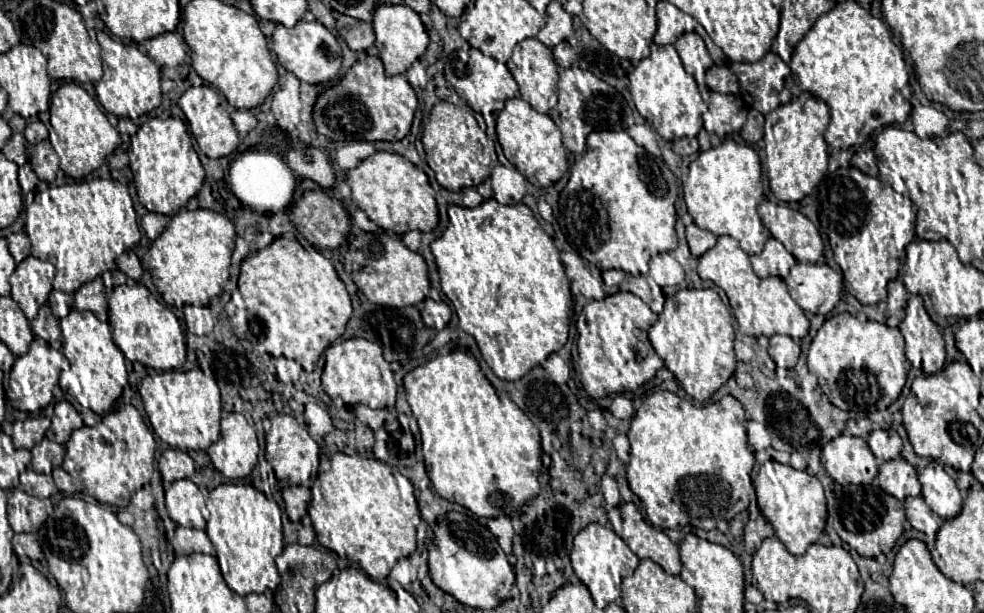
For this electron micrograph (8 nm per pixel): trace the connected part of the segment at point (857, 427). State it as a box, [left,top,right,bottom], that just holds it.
[848,416,872,438]

